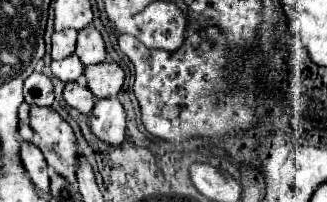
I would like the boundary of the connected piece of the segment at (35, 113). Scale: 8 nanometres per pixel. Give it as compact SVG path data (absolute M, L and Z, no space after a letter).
M30 106L30 126L38 136L38 146L46 156L48 166L74 182L74 162L78 156L76 136L70 124L48 106Z

